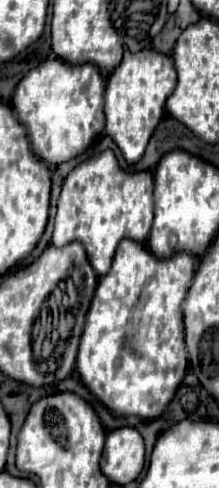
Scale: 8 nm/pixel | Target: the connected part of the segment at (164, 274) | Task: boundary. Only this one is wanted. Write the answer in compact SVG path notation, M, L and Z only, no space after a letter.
M123 240L115 252L109 274L99 280L79 344L77 372L81 376L81 382L99 402L105 404L105 408L115 418L137 416L143 420L153 420L163 414L177 388L181 386L187 370L181 302L189 290L193 274L195 260L185 252L173 254L167 260L159 260L143 244Z

